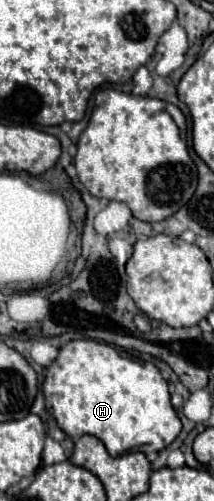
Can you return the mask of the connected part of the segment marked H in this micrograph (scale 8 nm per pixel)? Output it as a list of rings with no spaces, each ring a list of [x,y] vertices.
[[[76,339],[62,347],[54,363],[46,369],[42,391],[46,397],[46,407],[52,411],[58,427],[66,435],[70,435],[72,439],[78,439],[82,435],[94,435],[106,445],[110,455],[122,455],[144,445],[146,451],[166,449],[182,431],[182,423],[170,405],[168,383],[162,379],[156,365],[148,361],[124,359],[114,347],[100,341]]]

